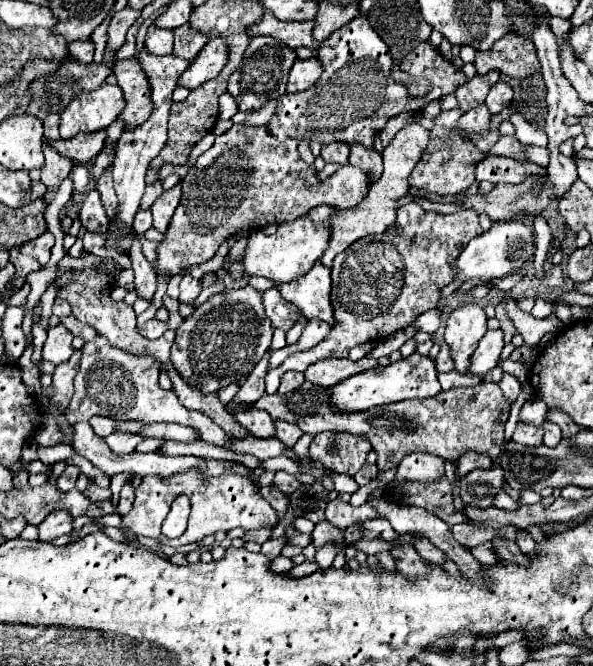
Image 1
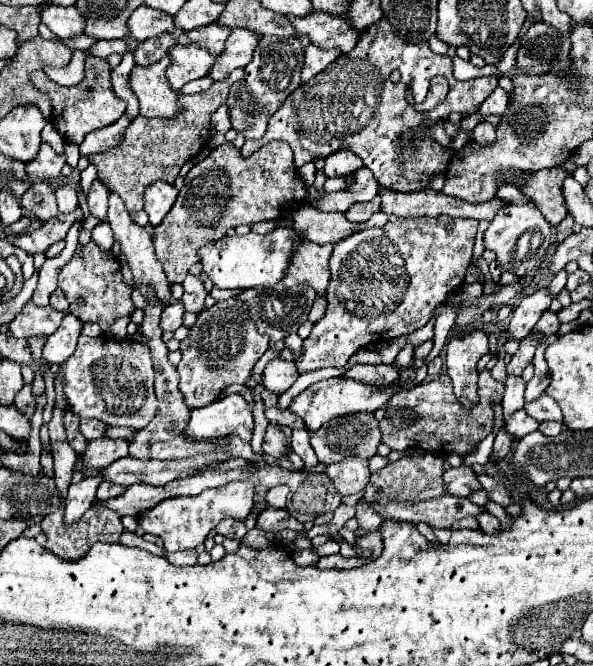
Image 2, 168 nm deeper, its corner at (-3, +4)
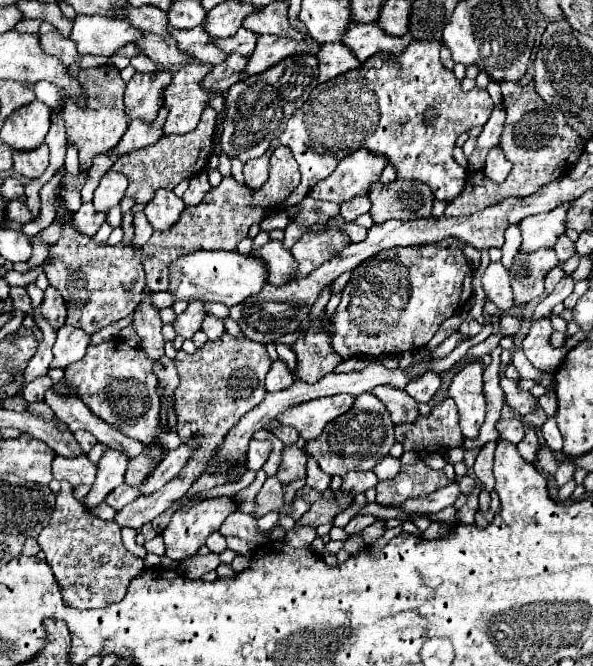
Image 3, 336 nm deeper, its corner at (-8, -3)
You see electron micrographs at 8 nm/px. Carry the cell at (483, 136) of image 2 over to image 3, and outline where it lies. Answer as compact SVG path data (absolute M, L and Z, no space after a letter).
M498 145L498 147L492 147L492 149L488 151L488 157L486 157L484 173L486 173L492 181L502 183L502 181L508 177L510 169L512 169L512 163L508 163L508 159L504 157L500 145Z

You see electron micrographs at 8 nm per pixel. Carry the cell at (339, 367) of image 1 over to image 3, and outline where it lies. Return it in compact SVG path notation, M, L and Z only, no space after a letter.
M378 385L370 393L374 397L380 397L380 401L384 401L384 405L396 425L412 423L418 417L416 401L412 401L412 397L408 397L408 393L404 393L402 389L396 389L392 385Z

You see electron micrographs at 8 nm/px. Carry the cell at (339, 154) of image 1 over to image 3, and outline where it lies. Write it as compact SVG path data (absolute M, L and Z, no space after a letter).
M358 149L344 157L334 173L310 191L310 197L342 203L354 195L362 195L372 183L380 179L384 167L386 159L382 155L376 155L368 149Z

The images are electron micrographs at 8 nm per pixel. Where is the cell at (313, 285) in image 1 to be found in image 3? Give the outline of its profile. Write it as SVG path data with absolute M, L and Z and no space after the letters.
M270 241L262 249L252 249L252 255L262 257L268 265L268 283L280 287L292 281L292 273L296 273L296 261L292 259L292 253L284 249L282 241Z

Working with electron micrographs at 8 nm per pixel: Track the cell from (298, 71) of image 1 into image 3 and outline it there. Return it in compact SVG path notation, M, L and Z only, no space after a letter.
M324 43L320 45L320 53L316 55L318 63L320 63L320 81L328 81L340 73L346 73L354 67L360 67L360 61L356 59L356 55L340 43Z

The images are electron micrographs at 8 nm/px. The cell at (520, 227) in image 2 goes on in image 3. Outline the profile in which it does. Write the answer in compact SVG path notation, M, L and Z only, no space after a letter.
M558 205L556 209L540 215L524 217L518 227L522 231L522 245L518 253L534 253L536 249L552 249L556 239L564 233L568 205Z

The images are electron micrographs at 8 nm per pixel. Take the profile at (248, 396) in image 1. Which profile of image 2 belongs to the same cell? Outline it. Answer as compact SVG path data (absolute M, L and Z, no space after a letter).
M229 394L203 410L193 410L183 436L195 442L219 438L219 434L237 434L245 442L253 436L253 414L239 394Z

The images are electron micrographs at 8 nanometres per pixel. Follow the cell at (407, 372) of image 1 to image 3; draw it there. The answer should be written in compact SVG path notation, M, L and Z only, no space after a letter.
M340 393L340 395L332 395L332 397L322 397L322 399L314 399L314 401L306 401L300 403L284 413L280 413L276 419L282 425L290 425L296 427L298 433L310 441L320 437L324 425L328 425L328 421L334 421L336 417L344 415L348 409L352 409L352 401L356 397L348 395L348 393Z

